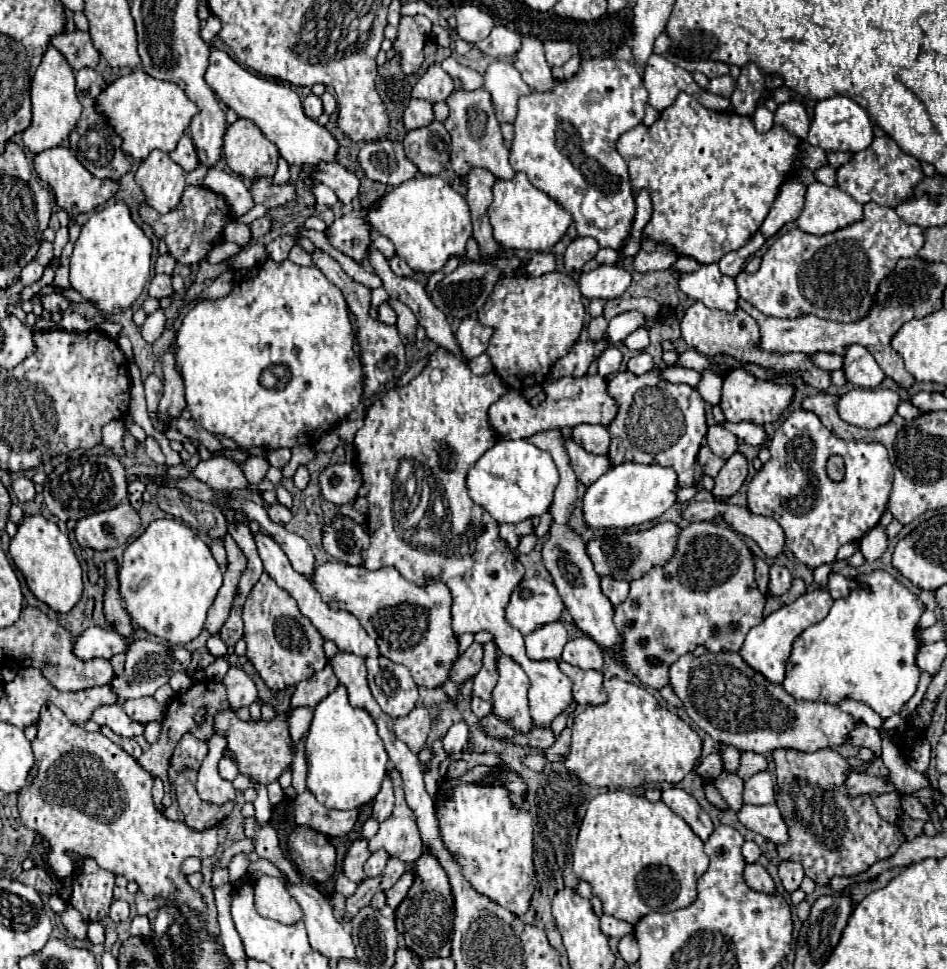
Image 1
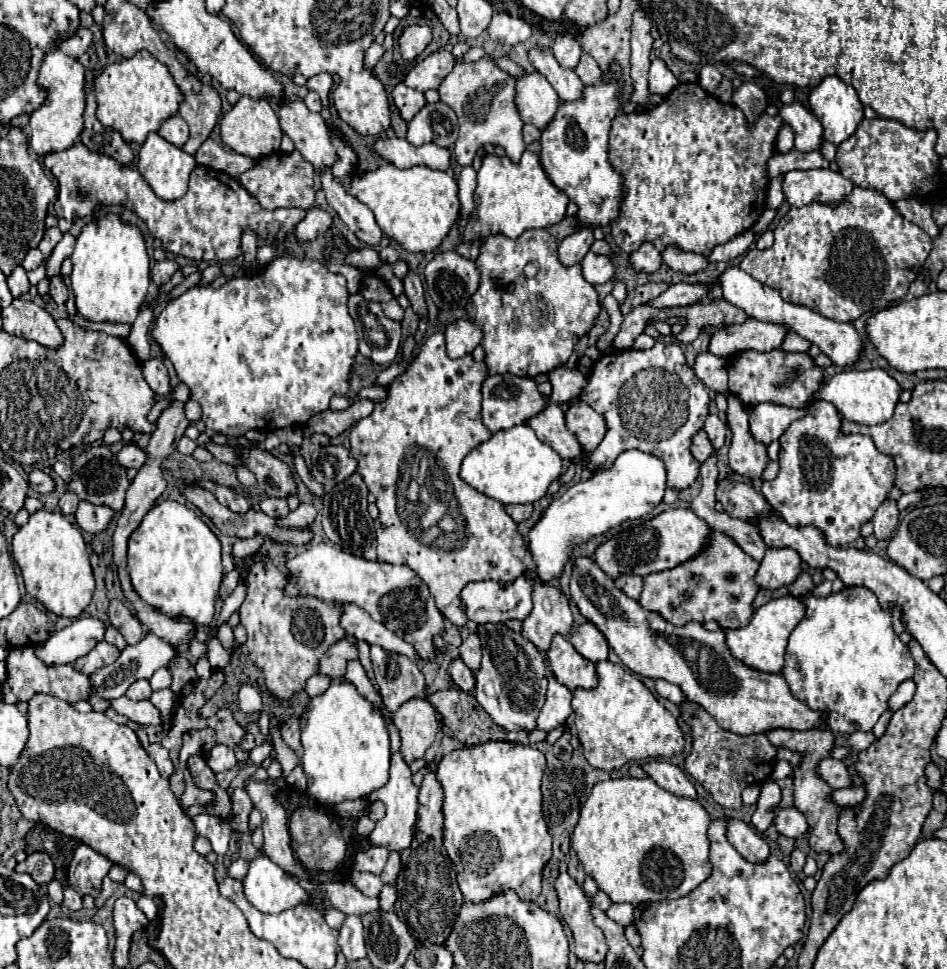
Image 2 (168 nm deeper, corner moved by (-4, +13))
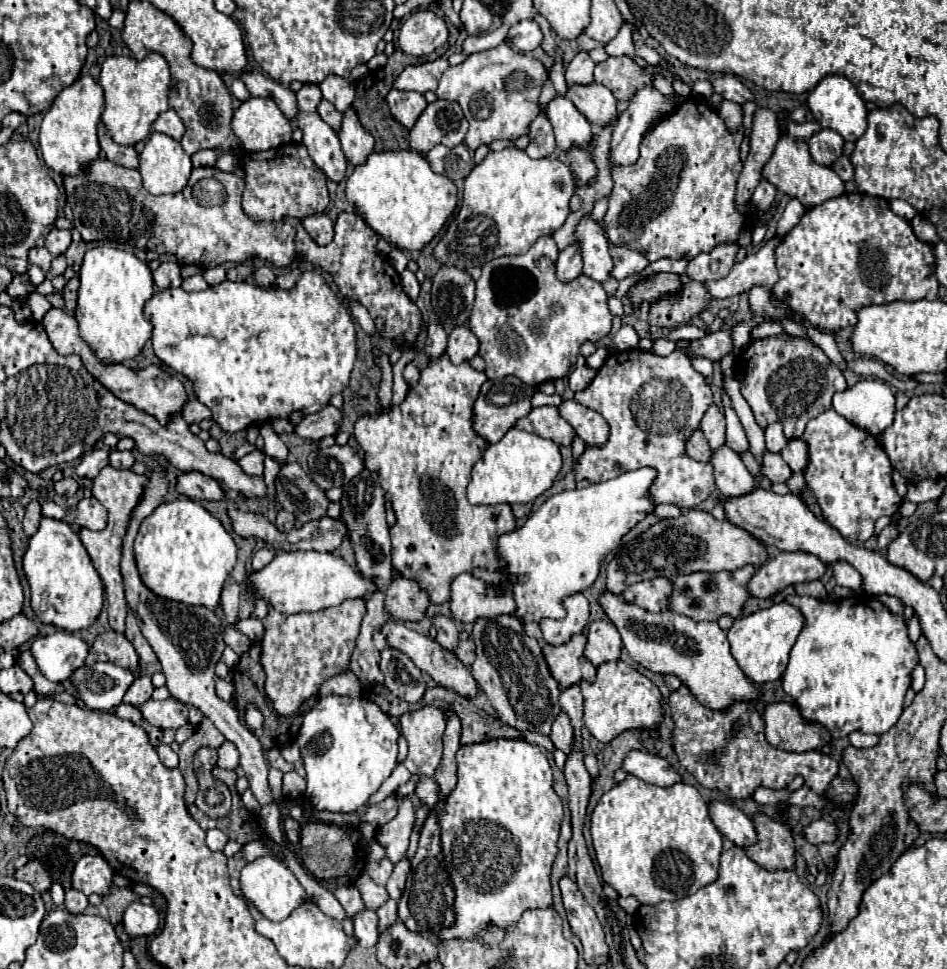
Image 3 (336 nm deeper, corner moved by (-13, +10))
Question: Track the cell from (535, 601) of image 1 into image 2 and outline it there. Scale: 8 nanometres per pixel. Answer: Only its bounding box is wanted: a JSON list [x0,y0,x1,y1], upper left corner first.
[461,576,533,624]

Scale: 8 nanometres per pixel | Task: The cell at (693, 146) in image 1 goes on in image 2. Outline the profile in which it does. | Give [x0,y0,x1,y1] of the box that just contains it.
[609,84,781,256]

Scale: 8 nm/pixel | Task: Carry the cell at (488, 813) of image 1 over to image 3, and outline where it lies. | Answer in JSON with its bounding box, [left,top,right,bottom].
[440,739,564,939]

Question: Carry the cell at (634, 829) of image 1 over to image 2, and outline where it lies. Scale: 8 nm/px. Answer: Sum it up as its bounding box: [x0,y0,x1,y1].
[573,776,709,906]

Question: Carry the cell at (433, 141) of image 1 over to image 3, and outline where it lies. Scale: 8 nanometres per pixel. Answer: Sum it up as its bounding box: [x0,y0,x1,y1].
[410,101,468,153]

